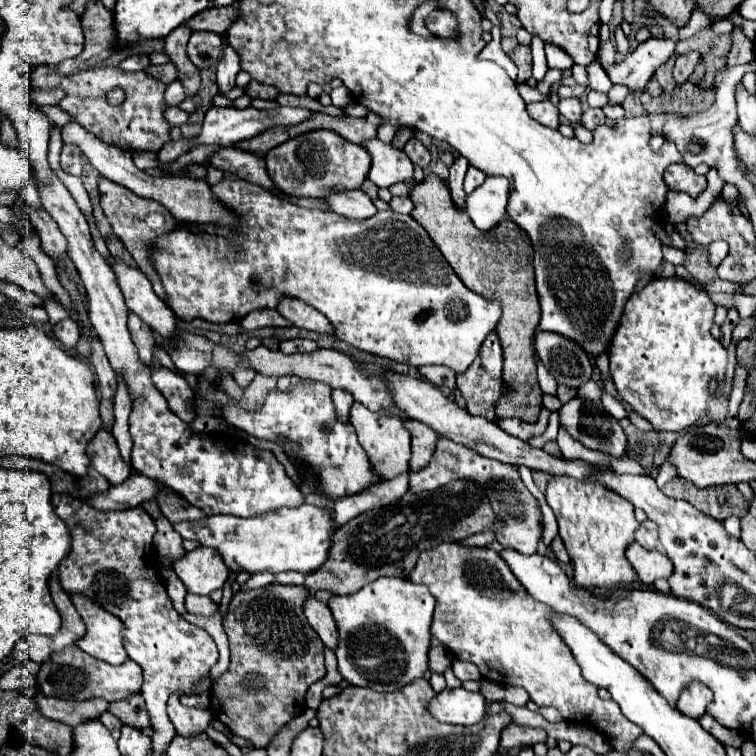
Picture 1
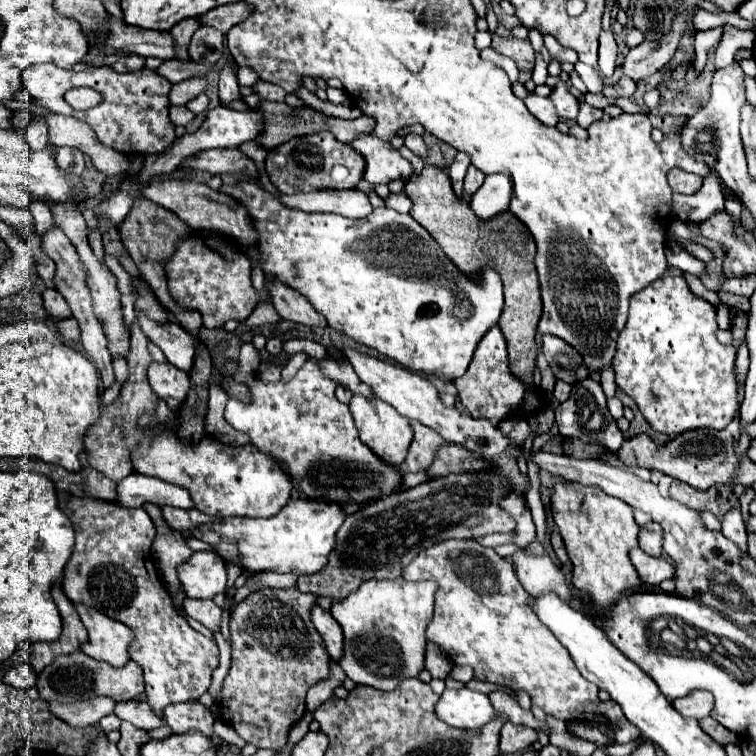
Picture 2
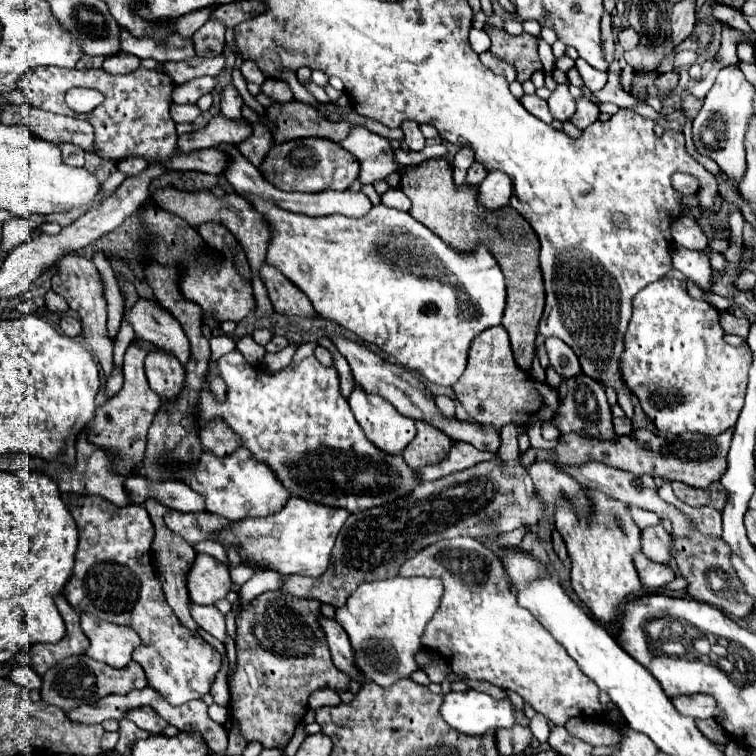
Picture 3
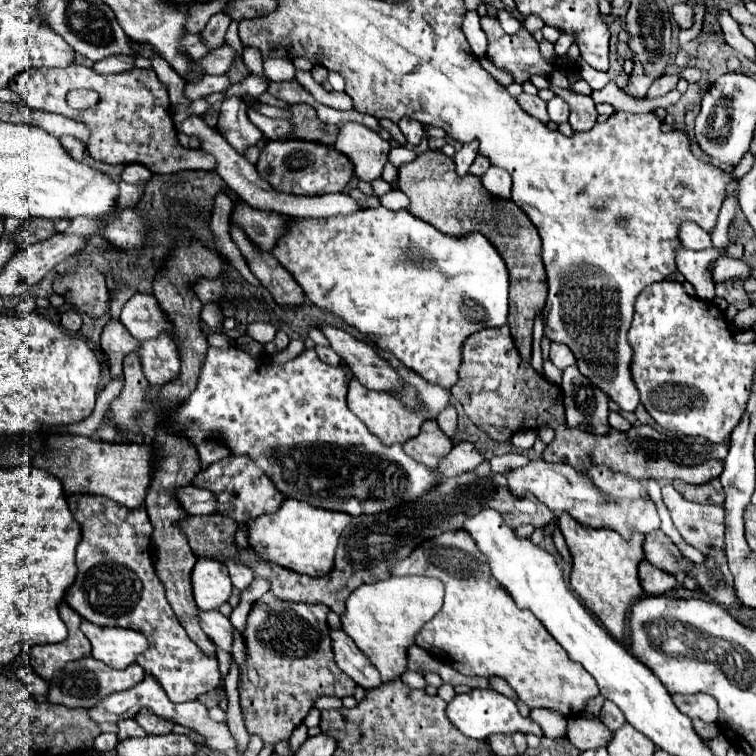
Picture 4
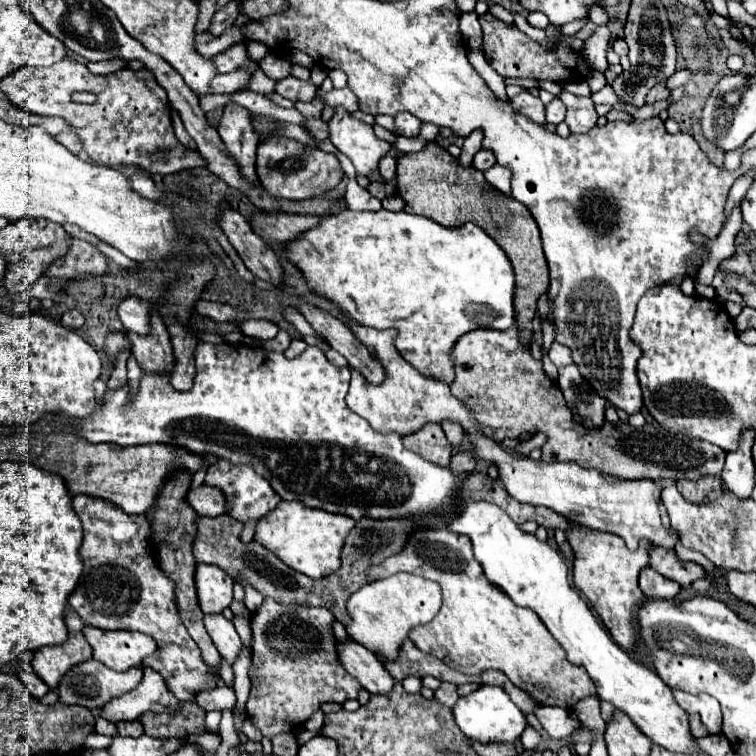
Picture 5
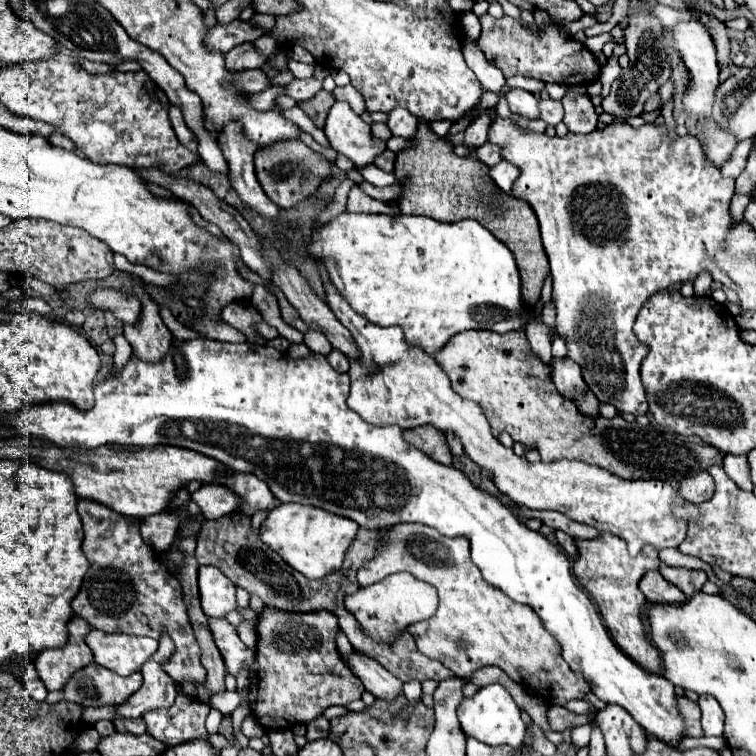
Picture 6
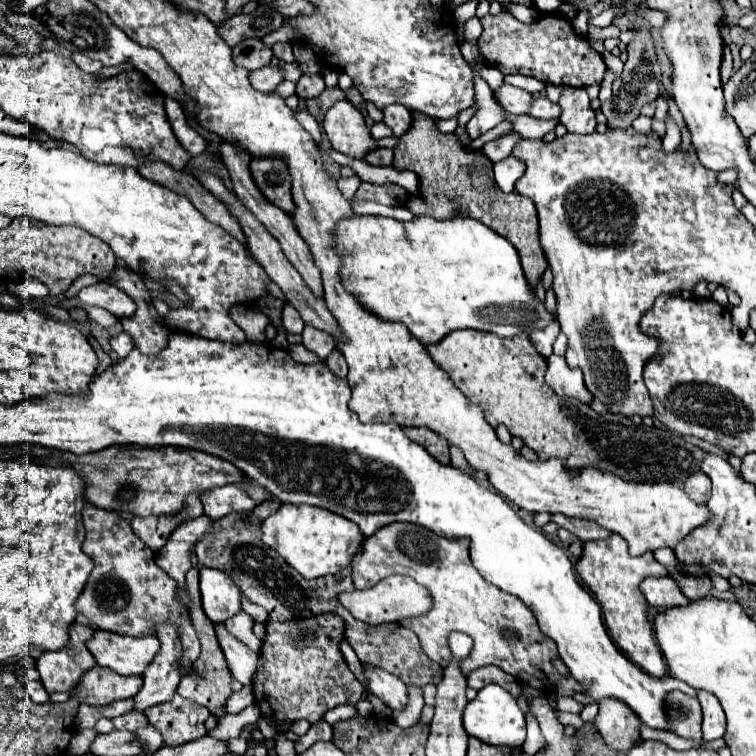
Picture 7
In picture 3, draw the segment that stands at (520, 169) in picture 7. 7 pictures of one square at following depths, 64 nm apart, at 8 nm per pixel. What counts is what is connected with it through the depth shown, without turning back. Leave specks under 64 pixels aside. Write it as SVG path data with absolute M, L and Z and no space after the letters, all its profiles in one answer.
M492 170L486 174L486 178L478 186L480 192L480 204L486 208L498 208L506 206L512 196L512 180L508 174Z

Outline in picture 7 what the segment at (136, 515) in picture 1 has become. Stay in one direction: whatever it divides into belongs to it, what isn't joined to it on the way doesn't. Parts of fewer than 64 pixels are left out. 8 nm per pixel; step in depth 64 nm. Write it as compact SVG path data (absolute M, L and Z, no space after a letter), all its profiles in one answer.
M88 504L82 516L86 526L82 550L92 558L94 570L84 592L76 600L76 610L94 626L128 636L154 634L154 622L162 622L162 618L174 618L182 630L182 668L192 666L200 654L200 642L188 614L182 614L182 606L174 602L174 580L160 566L156 566L154 552L138 536L134 536L130 522L120 512L102 510Z

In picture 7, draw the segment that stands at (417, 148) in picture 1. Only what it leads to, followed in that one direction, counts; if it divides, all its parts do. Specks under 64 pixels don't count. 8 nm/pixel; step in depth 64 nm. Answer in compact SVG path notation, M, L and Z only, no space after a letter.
M402 104L386 106L382 110L382 114L384 114L384 118L382 118L384 124L388 128L392 128L394 136L400 136L402 132L406 132L410 128L410 124L412 124L412 112L406 110L406 106L402 106Z

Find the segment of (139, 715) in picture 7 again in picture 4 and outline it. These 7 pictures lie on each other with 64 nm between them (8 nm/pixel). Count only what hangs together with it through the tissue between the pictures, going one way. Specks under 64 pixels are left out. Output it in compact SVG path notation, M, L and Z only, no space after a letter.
M126 720L126 722L118 722L118 740L122 738L132 738L132 736L144 736L146 732L142 730L142 726L136 720Z

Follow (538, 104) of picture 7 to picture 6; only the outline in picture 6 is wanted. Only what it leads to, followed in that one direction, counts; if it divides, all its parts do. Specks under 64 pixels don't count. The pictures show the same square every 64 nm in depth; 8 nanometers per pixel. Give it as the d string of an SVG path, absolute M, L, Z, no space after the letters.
M540 100L540 118L550 124L556 126L558 122L562 122L562 104L556 100Z

